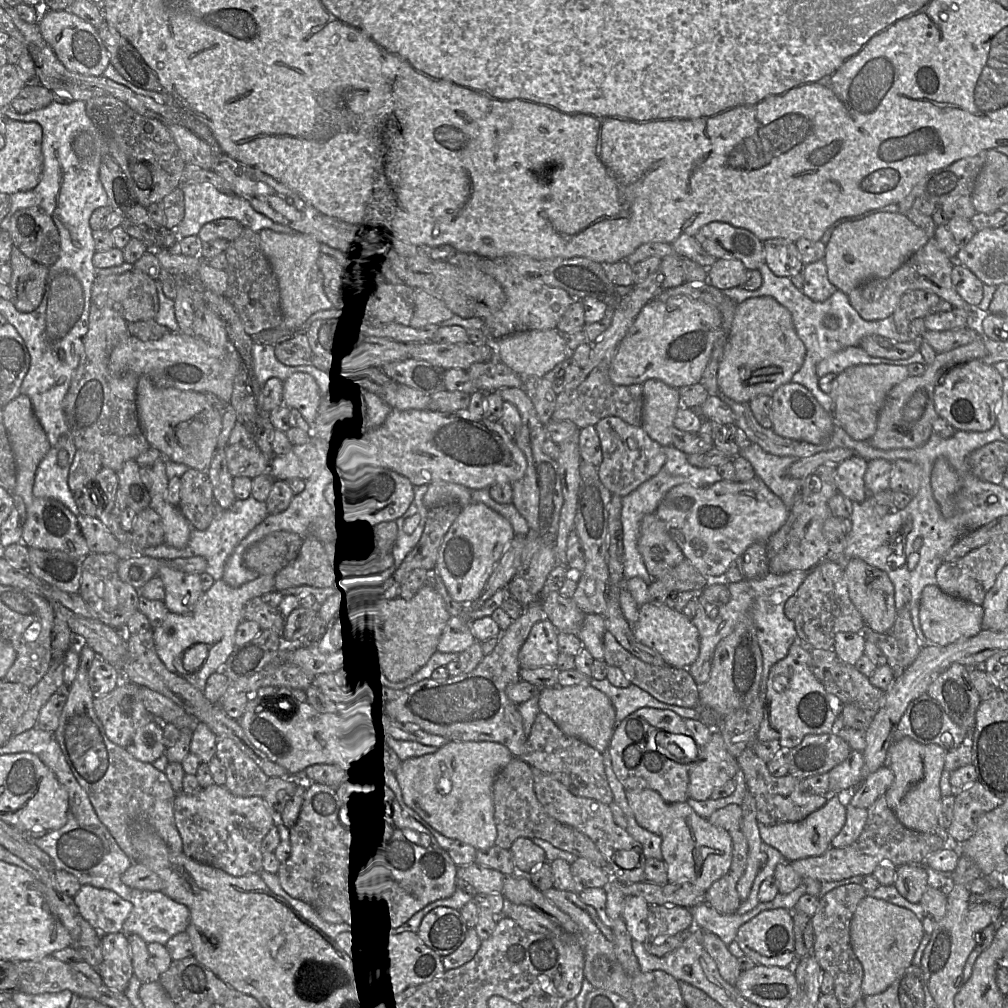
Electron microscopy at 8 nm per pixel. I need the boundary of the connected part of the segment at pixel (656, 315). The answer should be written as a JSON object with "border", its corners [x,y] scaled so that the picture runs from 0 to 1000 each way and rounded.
{"border":[[[672,293],[661,298],[650,296],[638,304],[612,344],[605,362],[604,374],[609,381],[619,383],[639,381],[644,376],[658,378],[672,386],[690,381],[694,379],[709,339],[716,331],[715,312],[708,304],[681,293]]]}

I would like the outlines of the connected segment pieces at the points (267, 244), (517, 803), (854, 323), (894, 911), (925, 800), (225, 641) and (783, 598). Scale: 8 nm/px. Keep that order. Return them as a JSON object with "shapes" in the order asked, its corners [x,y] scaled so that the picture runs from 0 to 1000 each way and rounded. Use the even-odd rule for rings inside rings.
{"shapes":[[[[268,227],[256,230],[259,247],[275,276],[280,317],[275,325],[295,326],[313,310],[326,307],[320,289],[320,275],[314,263],[317,241],[297,230],[277,231]]],[[[510,751],[494,767],[489,778],[489,796],[493,821],[492,839],[506,842],[513,831],[534,831],[572,850],[581,851],[605,866],[605,858],[584,830],[568,820],[555,815],[540,804],[530,785],[528,761],[520,754]]],[[[760,260],[754,263],[753,269],[757,280],[752,287],[744,289],[732,284],[716,288],[717,291],[731,302],[747,295],[765,294],[784,309],[790,330],[800,344],[800,353],[797,362],[787,372],[786,378],[803,386],[814,403],[824,411],[825,396],[822,391],[817,390],[813,386],[812,381],[813,375],[810,370],[810,364],[813,359],[840,344],[852,343],[855,335],[860,332],[872,332],[891,339],[907,337],[904,330],[900,332],[890,328],[885,313],[874,317],[857,317],[845,305],[841,294],[832,287],[830,287],[820,298],[809,300],[800,294],[796,288],[792,287],[783,275],[770,274]],[[821,313],[830,315],[831,324],[829,326],[823,326],[817,322],[817,317]]],[[[860,888],[851,898],[843,915],[845,941],[857,961],[855,985],[877,984],[903,957],[917,923],[915,914],[902,902]]],[[[901,730],[891,731],[880,745],[879,759],[887,768],[887,775],[878,787],[882,802],[892,815],[899,821],[915,826],[928,826],[934,802],[933,772],[937,764],[938,750],[940,745],[929,738],[915,738]]],[[[257,570],[254,574],[237,582],[227,581],[220,573],[213,575],[210,581],[200,588],[193,603],[185,609],[168,607],[163,617],[152,623],[155,647],[167,665],[185,674],[198,686],[202,686],[206,672],[220,661],[233,642],[235,621],[242,614],[243,599],[250,593],[259,592],[272,584],[272,570]]],[[[789,565],[779,569],[762,568],[757,573],[739,573],[734,577],[722,578],[721,581],[724,587],[724,594],[720,599],[713,602],[712,609],[709,613],[704,613],[700,609],[693,595],[695,589],[695,587],[693,587],[691,591],[691,607],[686,614],[686,617],[691,622],[694,631],[693,651],[690,656],[683,662],[683,666],[687,672],[693,670],[698,657],[706,655],[711,639],[726,628],[735,610],[742,610],[742,608],[745,608],[751,624],[751,634],[757,654],[756,675],[760,678],[761,685],[761,675],[765,662],[770,657],[779,653],[784,641],[792,635],[788,617],[780,612],[778,601],[780,596],[790,589],[791,584],[799,575],[801,567],[802,566]]]]}

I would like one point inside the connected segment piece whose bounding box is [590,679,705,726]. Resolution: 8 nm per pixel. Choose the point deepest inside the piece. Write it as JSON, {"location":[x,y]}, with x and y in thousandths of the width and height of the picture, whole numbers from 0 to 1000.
{"location":[622,694]}

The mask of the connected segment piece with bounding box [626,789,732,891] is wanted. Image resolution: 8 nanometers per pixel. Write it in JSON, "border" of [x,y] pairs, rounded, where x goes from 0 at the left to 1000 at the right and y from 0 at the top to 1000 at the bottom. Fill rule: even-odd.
{"border":[[[645,783],[621,784],[621,792],[633,818],[656,830],[656,845],[664,876],[685,876],[701,884],[722,865],[726,833],[719,822],[693,810],[682,796],[661,796],[654,787]]]}

